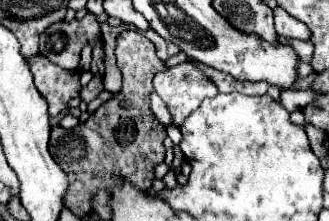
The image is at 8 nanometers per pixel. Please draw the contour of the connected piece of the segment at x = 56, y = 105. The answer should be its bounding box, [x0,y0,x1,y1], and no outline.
[28,55,82,117]

